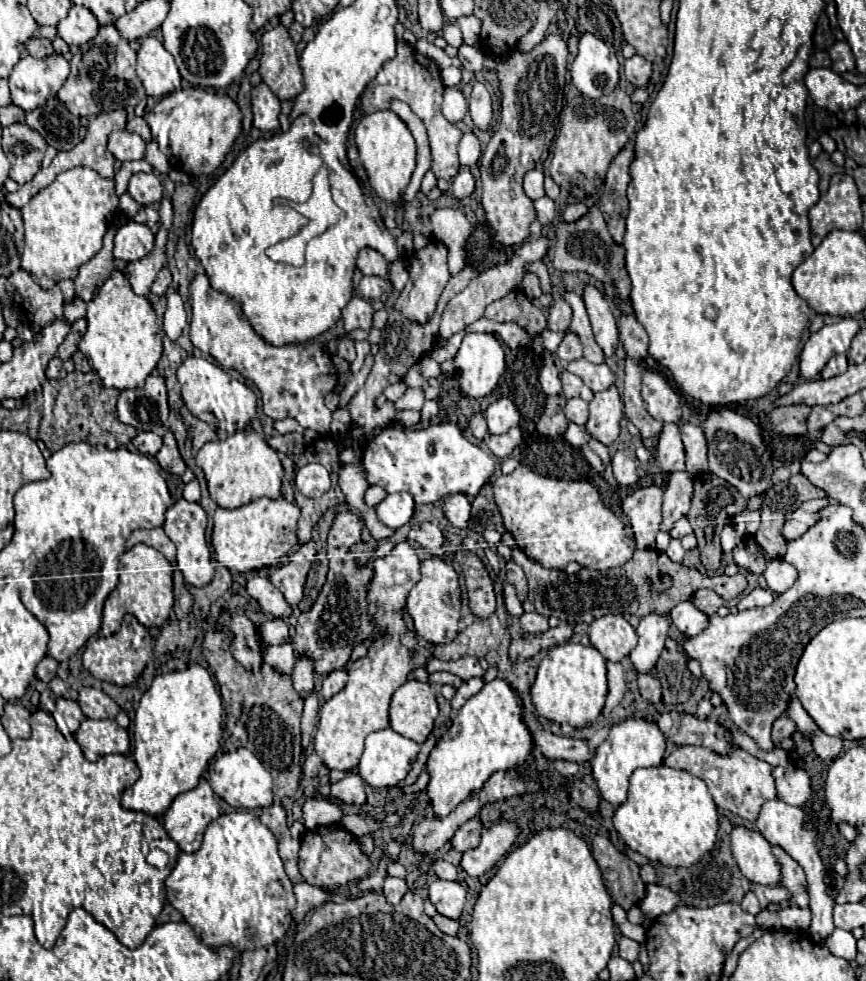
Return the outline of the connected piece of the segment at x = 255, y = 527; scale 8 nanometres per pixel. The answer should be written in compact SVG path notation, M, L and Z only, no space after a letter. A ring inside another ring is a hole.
M282 496L276 500L258 498L236 510L216 508L212 530L212 548L216 562L236 572L250 572L260 570L264 566L280 564L280 558L290 554L298 544L296 540L298 518L300 508L294 502L284 500Z

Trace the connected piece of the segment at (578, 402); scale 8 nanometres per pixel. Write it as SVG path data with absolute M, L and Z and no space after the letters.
M570 398L566 402L564 414L570 422L574 422L578 426L584 426L586 420L588 420L588 402L584 402L582 398Z

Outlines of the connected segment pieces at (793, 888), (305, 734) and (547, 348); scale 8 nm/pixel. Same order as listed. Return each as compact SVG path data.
M772 846L772 854L776 856L776 860L778 860L780 868L782 868L780 886L784 886L790 892L790 904L798 906L798 908L808 908L804 870L780 846Z
M312 692L306 700L304 700L304 712L302 712L302 752L308 748L310 744L310 736L316 728L316 714L318 714L318 698L316 692Z
M546 329L541 333L542 348L544 352L556 352L560 340L562 340L562 334L554 334L550 330Z

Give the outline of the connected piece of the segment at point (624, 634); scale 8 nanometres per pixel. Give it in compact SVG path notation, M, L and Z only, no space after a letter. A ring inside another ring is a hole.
M602 616L590 624L590 644L610 662L620 662L636 646L636 630L624 616Z

